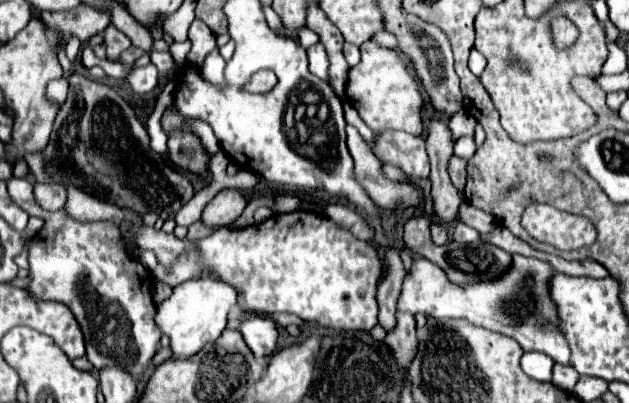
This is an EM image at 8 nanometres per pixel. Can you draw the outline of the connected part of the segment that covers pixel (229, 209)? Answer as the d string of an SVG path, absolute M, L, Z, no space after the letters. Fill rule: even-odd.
M225 188L205 206L201 220L207 226L217 226L217 224L223 226L223 224L229 224L235 218L239 218L245 206L247 206L247 200L239 190Z

